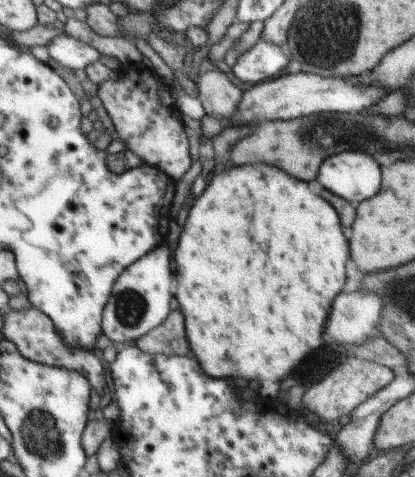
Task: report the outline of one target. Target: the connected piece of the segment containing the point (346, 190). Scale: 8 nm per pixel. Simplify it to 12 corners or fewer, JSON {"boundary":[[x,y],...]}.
{"boundary":[[334,153],[318,182],[358,205],[378,194],[383,162]]}

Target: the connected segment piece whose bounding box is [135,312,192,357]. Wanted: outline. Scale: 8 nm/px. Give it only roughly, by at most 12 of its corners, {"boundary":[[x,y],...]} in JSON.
{"boundary":[[182,312],[136,340],[148,353],[188,352]]}

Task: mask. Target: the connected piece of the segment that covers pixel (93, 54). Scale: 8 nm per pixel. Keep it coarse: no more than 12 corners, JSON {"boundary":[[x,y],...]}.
{"boundary":[[67,35],[47,44],[50,59],[73,71],[101,55]]}

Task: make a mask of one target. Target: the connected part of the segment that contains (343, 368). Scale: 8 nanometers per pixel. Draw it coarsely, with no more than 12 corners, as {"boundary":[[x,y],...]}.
{"boundary":[[349,356],[306,390],[321,421],[348,416],[394,379],[386,365]]}

